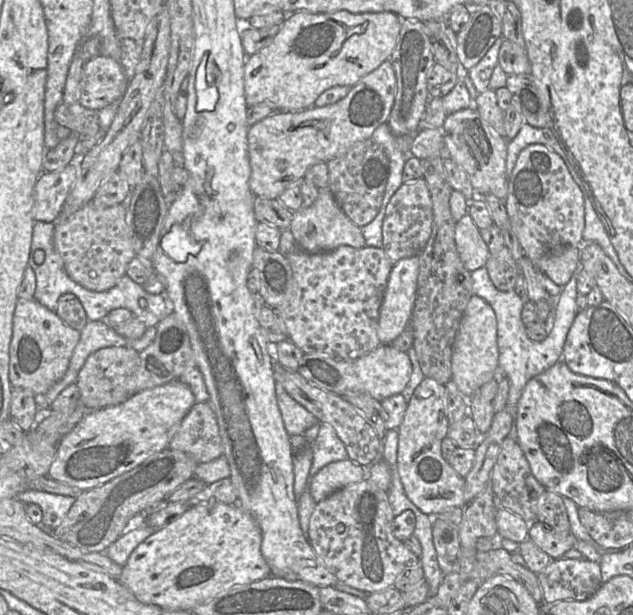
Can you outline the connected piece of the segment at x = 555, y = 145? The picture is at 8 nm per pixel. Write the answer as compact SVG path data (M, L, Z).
M524 123L518 134L511 141L507 141L507 143L507 183L520 151L531 144L543 144L547 148L558 154L565 161L565 163L567 163L568 170L571 173L573 179L583 191L585 190L561 143L550 129L540 129Z

